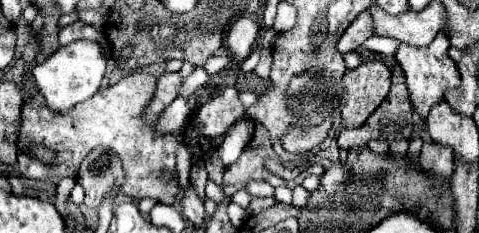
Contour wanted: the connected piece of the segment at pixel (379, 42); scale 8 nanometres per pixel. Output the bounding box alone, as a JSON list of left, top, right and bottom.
[365,36,401,56]

